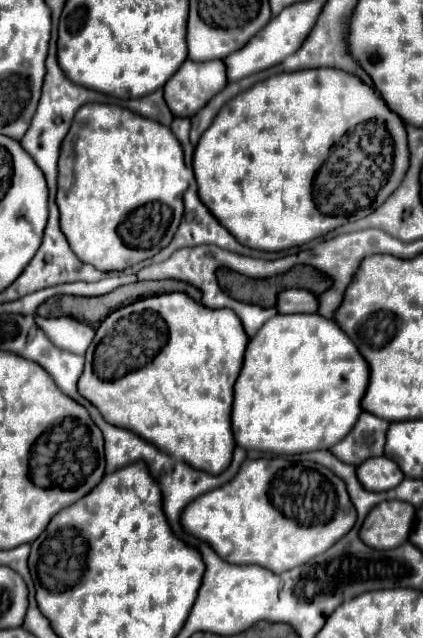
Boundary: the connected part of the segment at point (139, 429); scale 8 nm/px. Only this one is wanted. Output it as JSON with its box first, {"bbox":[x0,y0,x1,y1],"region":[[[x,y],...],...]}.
{"bbox":[78,293,246,475],"region":[[[186,293],[140,299],[112,311],[96,329],[84,355],[86,361],[78,379],[78,393],[100,411],[106,423],[136,433],[194,469],[218,475],[232,461],[236,447],[230,429],[230,411],[246,345],[244,327],[230,309],[208,309]]]}

